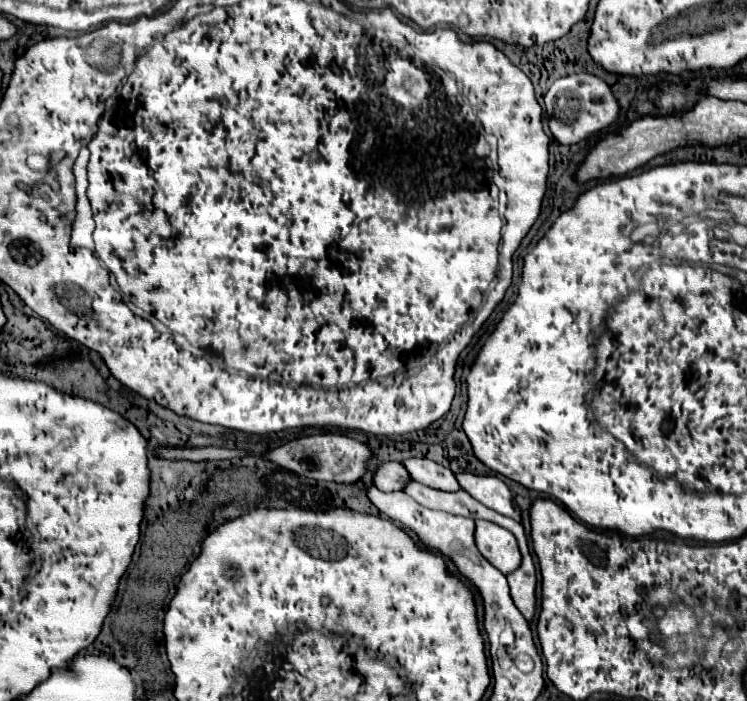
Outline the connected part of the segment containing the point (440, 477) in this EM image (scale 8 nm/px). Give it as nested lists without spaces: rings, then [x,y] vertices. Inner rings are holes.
[[[409,458],[403,464],[411,472],[411,478],[415,482],[421,482],[425,486],[431,486],[435,490],[445,490],[445,492],[461,490],[459,482],[457,482],[457,476],[449,468],[445,468],[437,462],[431,462],[431,460],[425,460],[425,458],[423,460]]]

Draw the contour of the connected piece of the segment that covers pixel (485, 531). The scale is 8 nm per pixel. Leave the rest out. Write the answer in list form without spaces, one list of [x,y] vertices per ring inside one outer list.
[[[477,520],[475,524],[475,544],[479,552],[505,576],[515,572],[521,566],[521,552],[515,536],[487,520]]]

